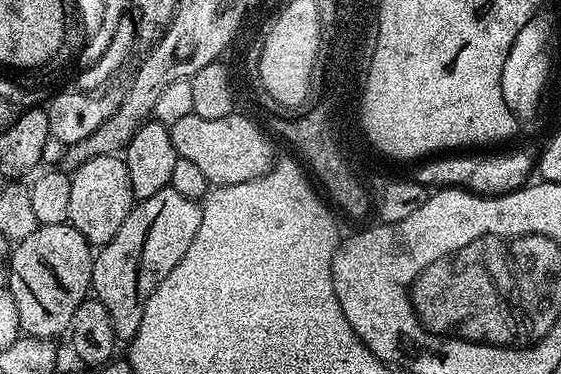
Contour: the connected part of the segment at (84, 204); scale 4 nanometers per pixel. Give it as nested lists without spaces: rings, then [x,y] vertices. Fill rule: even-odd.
[[[105,154],[90,158],[73,171],[70,183],[72,208],[69,225],[77,228],[90,241],[91,246],[101,248],[108,245],[112,236],[120,232],[120,224],[128,220],[130,211],[136,205],[132,192],[132,176],[126,167],[125,157],[118,154]]]

